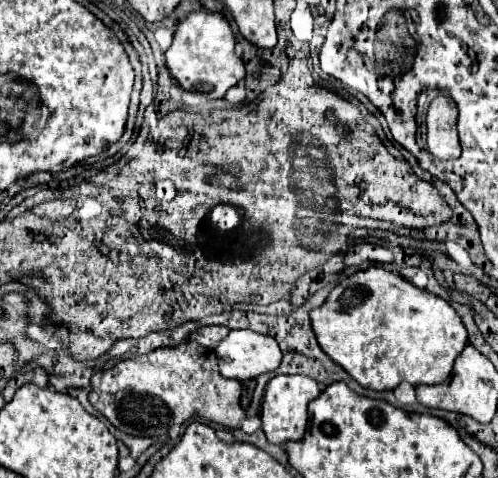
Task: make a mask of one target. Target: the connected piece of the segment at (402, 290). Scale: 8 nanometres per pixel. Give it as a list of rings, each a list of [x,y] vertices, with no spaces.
[[[383,266],[357,270],[339,282],[329,294],[329,300],[311,312],[311,328],[321,350],[345,372],[349,372],[353,380],[371,390],[395,390],[401,382],[409,382],[413,386],[441,384],[451,376],[455,358],[467,346],[465,326],[443,298],[415,288],[411,282],[385,270]]]

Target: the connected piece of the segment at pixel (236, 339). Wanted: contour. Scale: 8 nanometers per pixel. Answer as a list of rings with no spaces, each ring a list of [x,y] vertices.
[[[231,330],[217,346],[217,356],[221,374],[235,380],[257,378],[265,372],[277,370],[281,364],[279,344],[271,336],[253,330]]]

